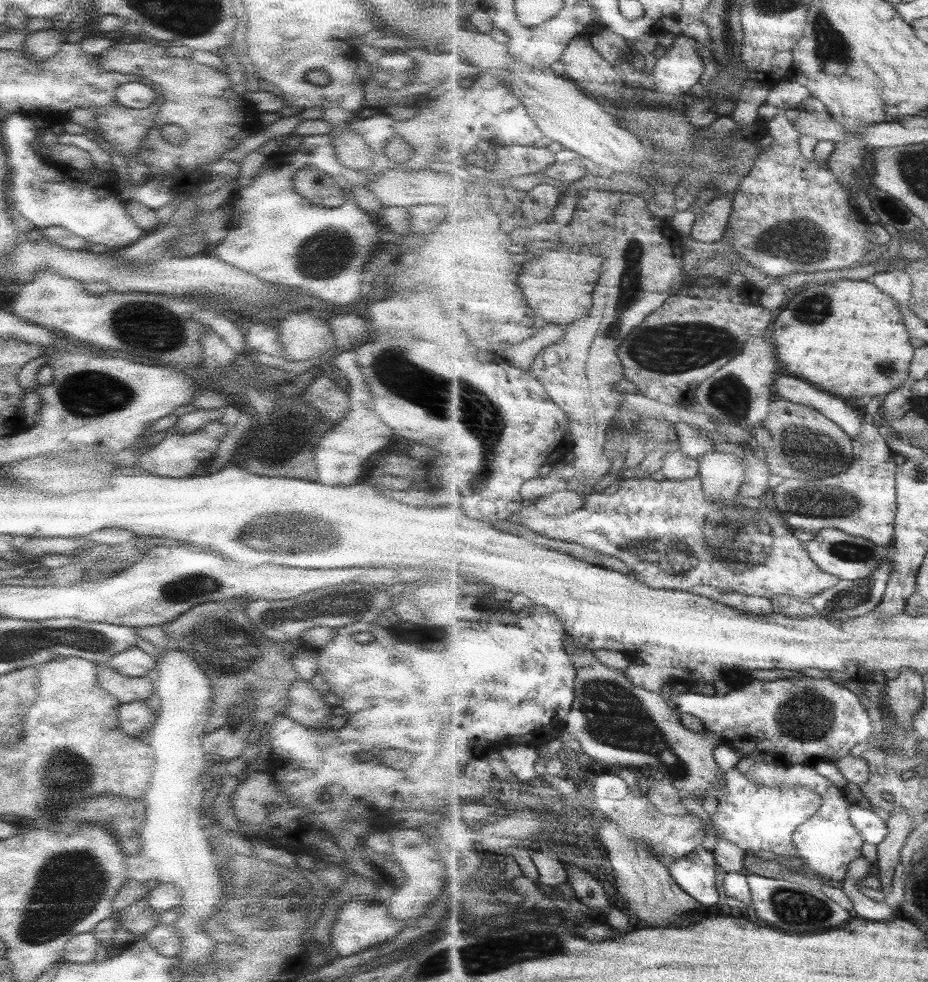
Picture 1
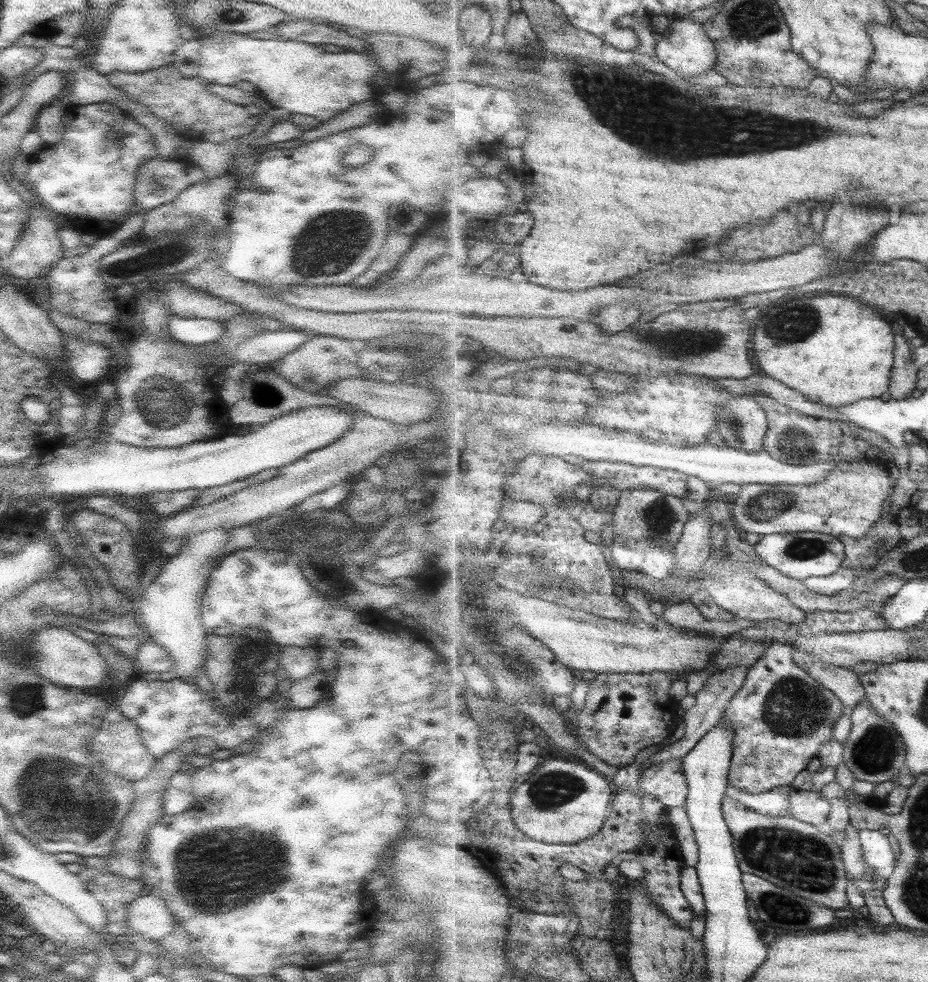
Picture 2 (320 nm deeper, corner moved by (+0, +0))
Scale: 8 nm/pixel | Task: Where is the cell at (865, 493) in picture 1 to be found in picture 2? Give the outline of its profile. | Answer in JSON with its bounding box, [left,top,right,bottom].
[729,456,891,540]

